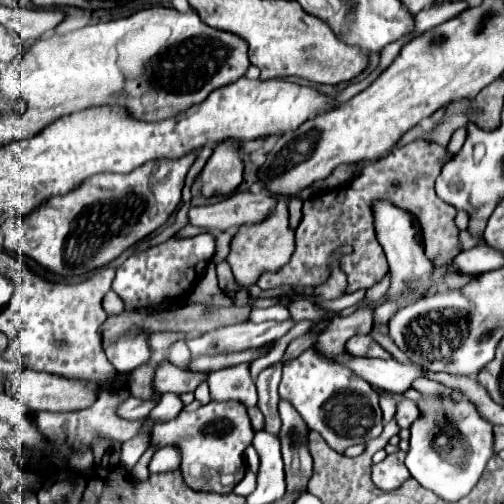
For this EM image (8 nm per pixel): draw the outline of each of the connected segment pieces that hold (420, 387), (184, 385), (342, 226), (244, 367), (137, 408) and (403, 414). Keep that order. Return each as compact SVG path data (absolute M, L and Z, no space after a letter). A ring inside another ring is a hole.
M420 377L418 381L414 381L412 383L412 389L416 389L416 391L420 391L422 395L436 395L436 393L446 393L446 395L450 395L450 393L454 393L454 395L462 395L460 391L456 391L456 389L450 389L450 387L444 387L444 385L440 385L440 383L434 383L434 381L430 381L430 379L426 379L426 377Z
M164 359L156 365L152 389L160 395L162 393L180 393L182 395L182 393L194 391L200 385L200 381L206 381L206 373L182 371Z
M412 141L400 149L394 149L390 155L374 163L366 163L364 169L340 191L334 189L320 193L314 199L312 197L306 199L302 209L302 221L296 229L296 249L290 261L278 271L264 271L258 277L256 285L260 289L274 289L280 287L280 283L320 285L330 275L328 267L330 253L338 245L346 243L354 249L352 255L340 257L342 269L348 275L346 293L358 289L370 289L388 271L388 261L374 235L374 219L372 219L374 199L388 199L394 205L406 209L410 215L414 215L422 231L422 245L426 249L426 257L432 259L434 265L448 265L458 255L458 229L454 225L456 209L444 203L434 191L434 181L448 159L450 155L446 155L446 149L442 145L430 141ZM392 181L398 181L398 185Z
M248 363L212 371L208 375L208 387L214 401L236 399L248 407L256 405L256 385L248 375Z
M130 397L126 403L120 405L120 415L128 417L128 419L142 419L142 417L146 417L154 407L156 407L156 401L154 401L154 399Z
M402 399L396 403L396 423L404 429L408 429L412 425L412 421L418 417L418 407L414 401L408 401L408 399Z

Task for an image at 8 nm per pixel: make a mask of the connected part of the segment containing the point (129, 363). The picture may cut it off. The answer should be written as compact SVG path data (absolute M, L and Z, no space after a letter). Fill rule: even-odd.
M146 333L136 337L124 337L112 347L110 363L116 367L118 373L130 373L138 365L150 359L150 347L146 343Z

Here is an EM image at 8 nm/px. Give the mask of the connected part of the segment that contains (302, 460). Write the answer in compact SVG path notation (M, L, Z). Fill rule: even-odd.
M288 401L278 405L282 427L278 439L282 443L282 459L286 465L286 493L304 493L312 477L312 457L308 453L308 425Z

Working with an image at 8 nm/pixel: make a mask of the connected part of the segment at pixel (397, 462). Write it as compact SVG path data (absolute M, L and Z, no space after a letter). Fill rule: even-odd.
M396 451L372 467L372 481L382 491L392 491L400 487L408 477L410 473L404 465L404 451Z

